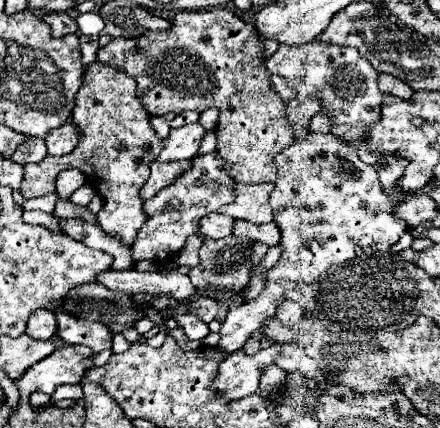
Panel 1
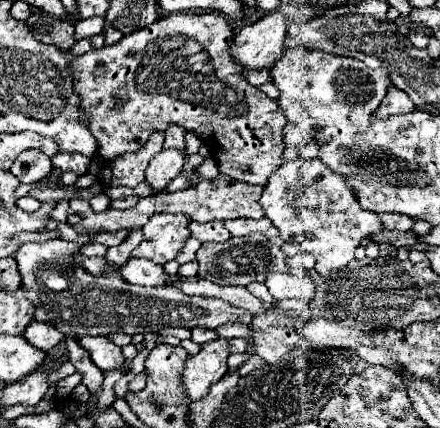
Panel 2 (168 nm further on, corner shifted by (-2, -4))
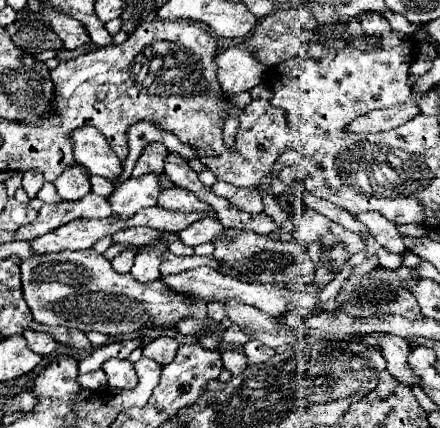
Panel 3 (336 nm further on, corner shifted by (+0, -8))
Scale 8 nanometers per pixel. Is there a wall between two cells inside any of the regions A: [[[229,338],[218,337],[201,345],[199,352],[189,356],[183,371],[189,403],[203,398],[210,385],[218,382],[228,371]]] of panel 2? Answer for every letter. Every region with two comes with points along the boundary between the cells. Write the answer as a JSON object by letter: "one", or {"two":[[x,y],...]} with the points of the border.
{"A":"one"}

